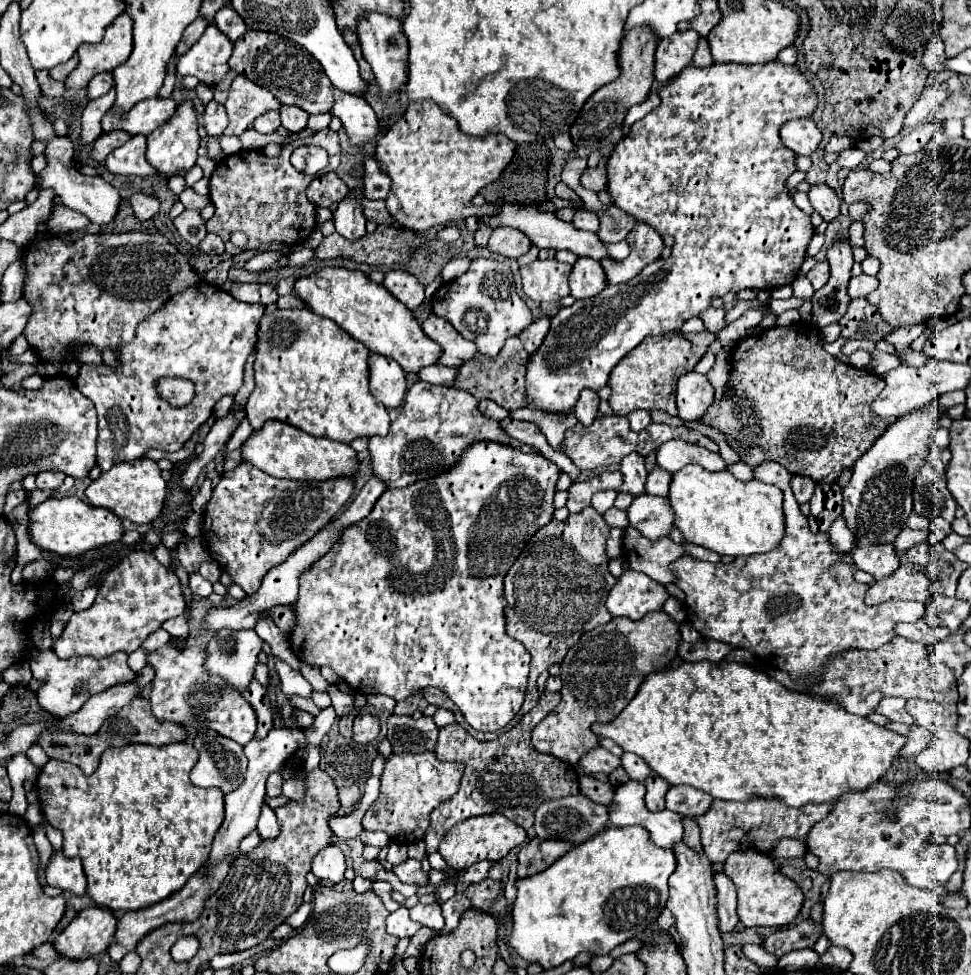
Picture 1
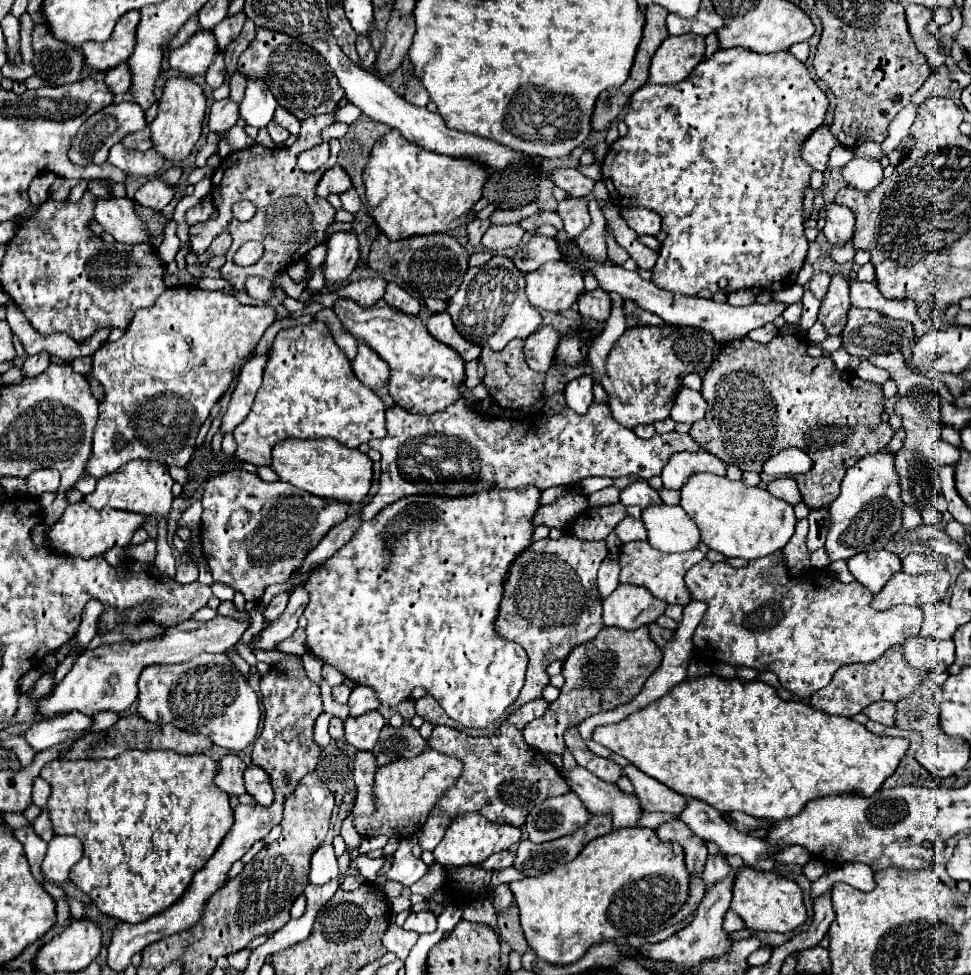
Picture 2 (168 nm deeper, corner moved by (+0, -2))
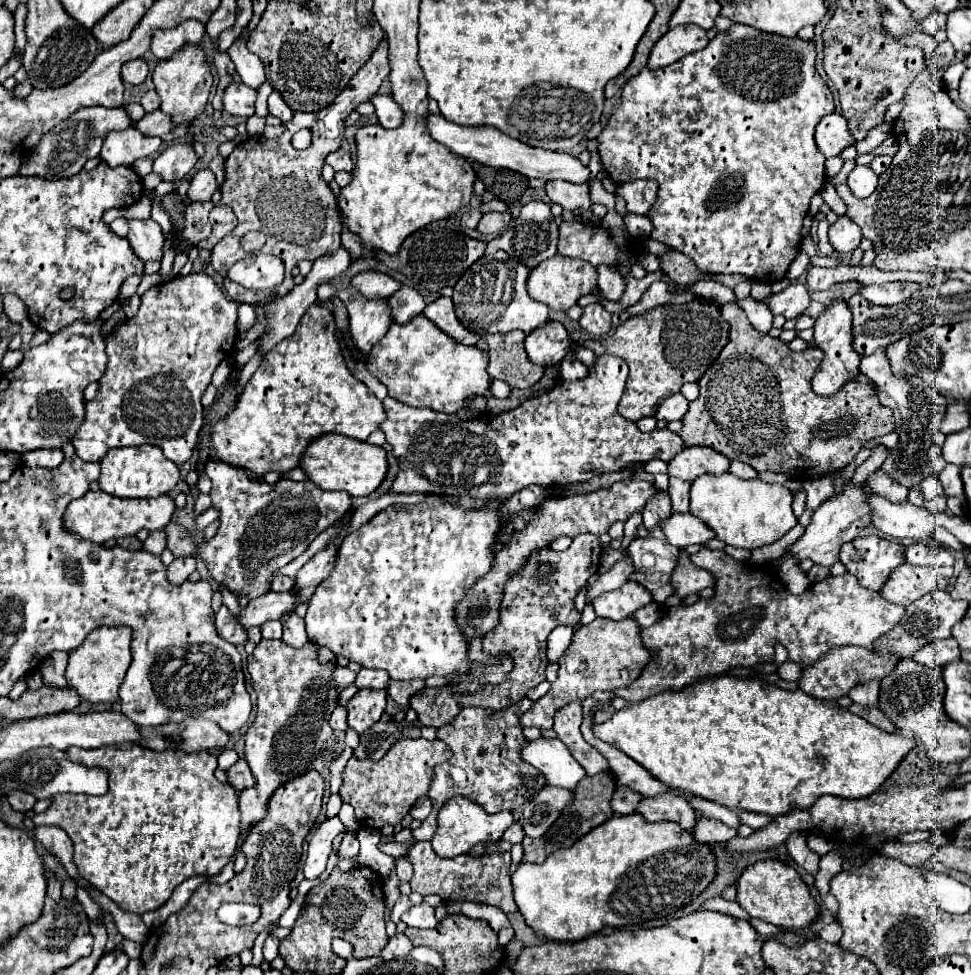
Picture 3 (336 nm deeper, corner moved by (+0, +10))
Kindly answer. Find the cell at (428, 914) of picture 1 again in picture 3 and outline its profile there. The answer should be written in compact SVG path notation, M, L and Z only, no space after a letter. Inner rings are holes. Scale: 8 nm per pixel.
M418 904L412 906L408 912L402 914L402 922L406 926L414 926L414 928L436 928L436 918L434 918L434 908L428 904Z

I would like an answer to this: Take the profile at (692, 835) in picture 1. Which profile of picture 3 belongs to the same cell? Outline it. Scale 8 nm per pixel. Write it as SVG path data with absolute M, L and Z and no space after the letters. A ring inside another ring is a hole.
M618 786L614 796L612 796L612 806L614 806L614 812L624 816L624 814L632 814L638 810L638 802L642 802L644 796L636 794L636 790L628 788L628 786Z

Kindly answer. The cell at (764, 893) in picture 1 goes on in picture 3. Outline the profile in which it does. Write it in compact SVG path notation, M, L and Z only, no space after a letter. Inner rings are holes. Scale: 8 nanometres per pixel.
M780 860L750 864L736 882L736 902L754 918L772 922L780 928L806 928L818 916L818 904L798 872Z

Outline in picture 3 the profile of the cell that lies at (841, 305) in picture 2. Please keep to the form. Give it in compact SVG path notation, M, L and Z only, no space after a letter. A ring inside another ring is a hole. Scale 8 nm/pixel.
M832 300L832 304L818 316L814 324L814 342L818 348L824 350L824 362L820 370L814 376L812 388L818 394L834 394L840 390L840 386L848 380L854 380L858 376L858 364L860 356L852 350L852 312L844 300Z

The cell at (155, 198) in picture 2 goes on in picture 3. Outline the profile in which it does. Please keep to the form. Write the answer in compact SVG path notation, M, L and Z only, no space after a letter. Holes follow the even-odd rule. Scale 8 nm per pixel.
M188 142L174 144L174 146L166 148L154 160L152 172L162 176L164 182L176 182L176 180L182 180L192 170L196 160L198 160L198 156L196 156L196 152L192 150L192 146Z

